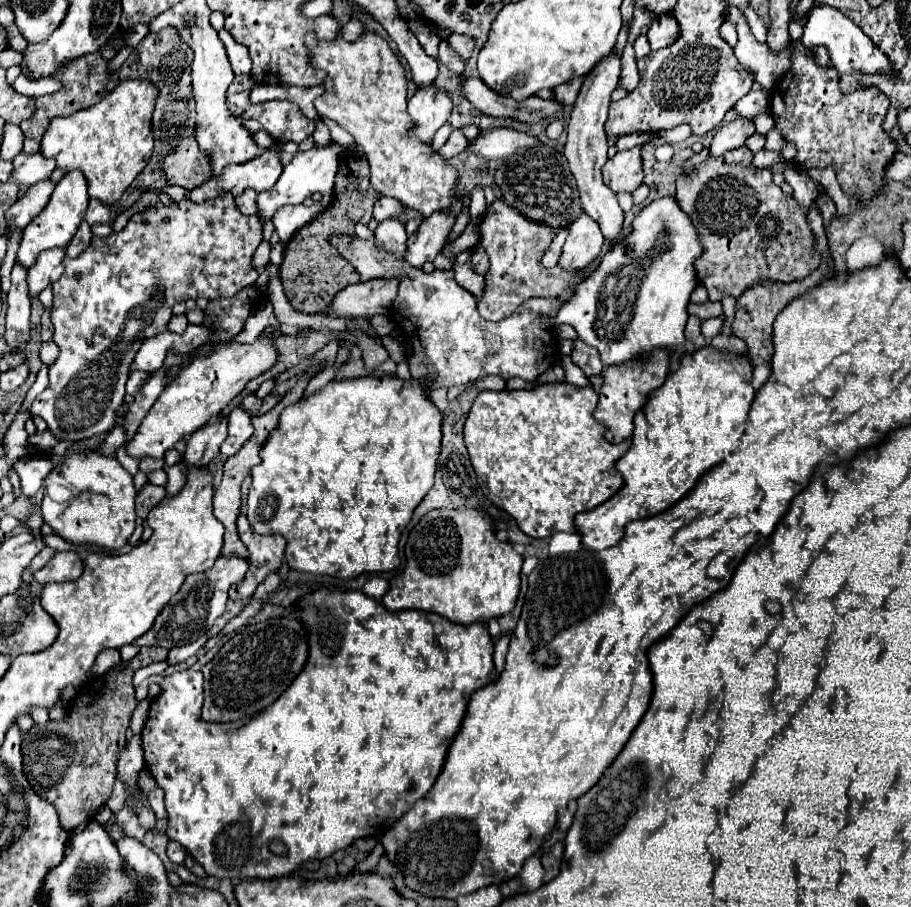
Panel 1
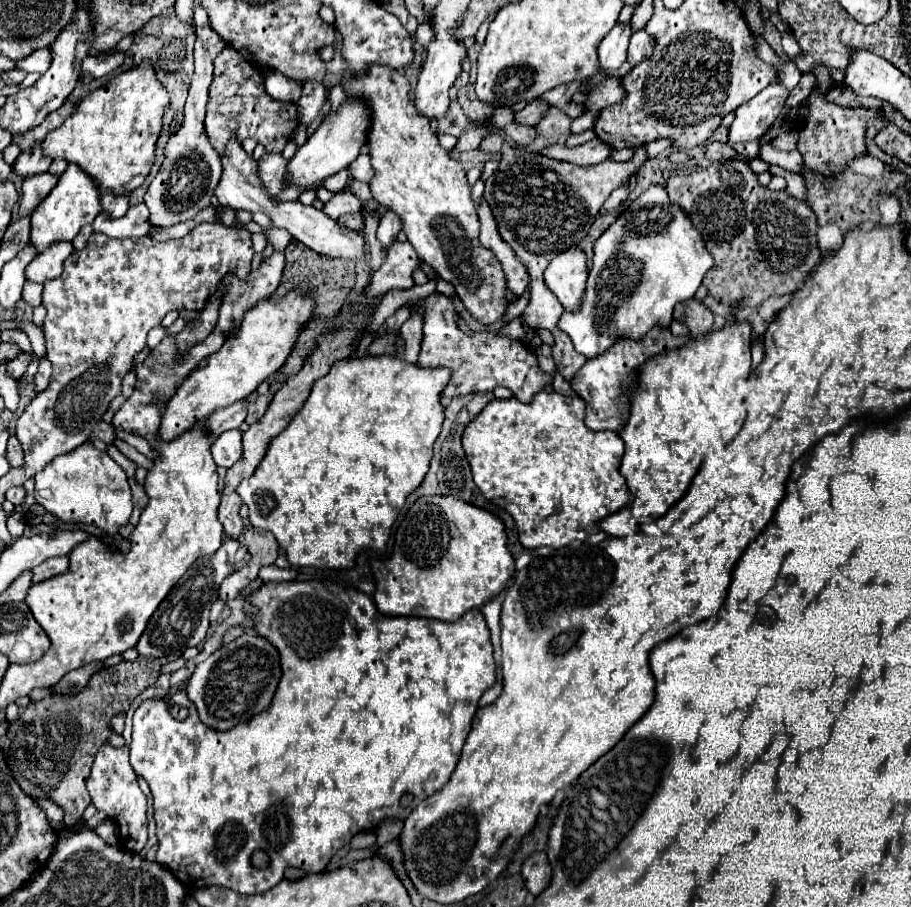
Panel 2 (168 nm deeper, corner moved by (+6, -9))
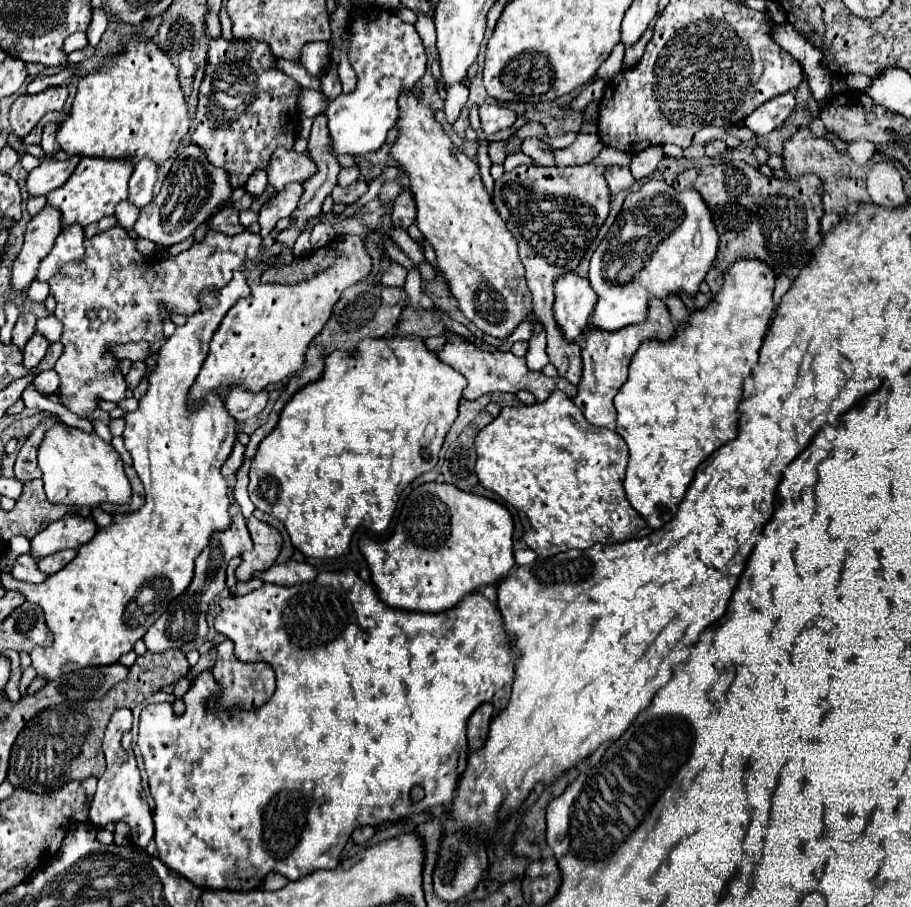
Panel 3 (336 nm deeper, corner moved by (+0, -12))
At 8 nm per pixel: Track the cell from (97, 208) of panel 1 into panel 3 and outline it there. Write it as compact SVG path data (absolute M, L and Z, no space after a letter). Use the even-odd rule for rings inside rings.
M143 160L135 166L129 178L129 198L135 208L143 208L153 198L153 186L157 180L157 166L149 160Z

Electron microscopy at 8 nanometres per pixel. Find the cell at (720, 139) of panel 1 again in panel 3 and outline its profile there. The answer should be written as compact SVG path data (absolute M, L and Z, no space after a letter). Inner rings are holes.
M785 92L785 94L779 94L771 100L767 100L767 104L761 104L755 112L751 112L743 120L743 124L755 136L765 136L765 134L773 132L775 128L779 128L793 110L795 110L795 98L791 92Z

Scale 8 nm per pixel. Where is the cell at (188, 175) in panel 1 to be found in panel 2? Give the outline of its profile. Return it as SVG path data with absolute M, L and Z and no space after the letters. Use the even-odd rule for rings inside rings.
M211 25L197 27L197 41L195 41L195 73L189 85L189 97L185 103L185 119L181 129L169 139L165 147L165 161L151 181L145 193L145 205L149 209L149 223L153 227L171 227L175 223L193 219L201 209L211 205L211 197L215 195L215 187L221 179L221 157L209 145L205 135L203 119L205 119L205 105L209 99L209 85L213 81L213 57L221 53L225 41L213 33Z

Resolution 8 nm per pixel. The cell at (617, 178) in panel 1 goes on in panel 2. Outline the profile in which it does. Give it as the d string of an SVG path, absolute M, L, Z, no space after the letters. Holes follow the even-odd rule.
M505 143L501 149L499 169L485 183L485 199L493 211L499 235L513 249L515 257L525 265L529 273L531 295L523 311L523 319L531 329L539 327L553 333L553 361L565 381L571 381L587 359L581 357L581 353L573 349L569 337L557 329L563 307L543 283L543 271L547 269L549 261L557 257L557 253L563 253L565 249L577 245L587 235L587 219L599 213L611 191L629 181L629 175L639 169L645 159L647 153L643 147L639 147L633 161L629 163L613 161L607 157L597 165L577 167L537 153L529 153L525 149L513 149Z

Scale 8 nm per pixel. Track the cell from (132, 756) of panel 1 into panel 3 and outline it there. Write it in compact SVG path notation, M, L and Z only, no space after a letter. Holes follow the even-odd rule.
M121 708L117 710L109 724L107 724L107 730L105 730L105 738L103 738L103 752L105 752L105 760L107 760L107 770L105 774L99 778L99 784L97 784L97 792L95 792L95 798L93 798L93 804L91 804L91 810L89 810L89 820L95 824L95 826L105 826L109 822L115 822L115 820L123 820L129 824L131 828L131 838L133 838L133 846L137 848L145 848L151 838L154 838L154 822L153 814L151 814L151 808L145 800L145 794L143 794L143 786L141 786L141 776L139 776L139 768L137 768L137 762L135 762L135 756L133 752L129 750L123 750L121 748L121 736L125 732L129 732L133 726L133 714L131 710L127 708Z

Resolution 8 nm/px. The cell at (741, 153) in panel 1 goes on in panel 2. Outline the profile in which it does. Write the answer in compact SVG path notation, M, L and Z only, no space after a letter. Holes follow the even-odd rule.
M709 141L705 145L705 155L711 161L719 161L719 159L727 159L727 157L737 157L737 153L727 145L727 143L719 143L719 141Z

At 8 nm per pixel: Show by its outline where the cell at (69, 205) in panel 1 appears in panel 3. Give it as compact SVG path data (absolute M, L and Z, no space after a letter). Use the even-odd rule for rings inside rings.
M81 158L71 178L47 194L47 204L61 212L61 226L81 224L83 228L115 212L115 206L127 198L127 180L133 172L131 160Z

